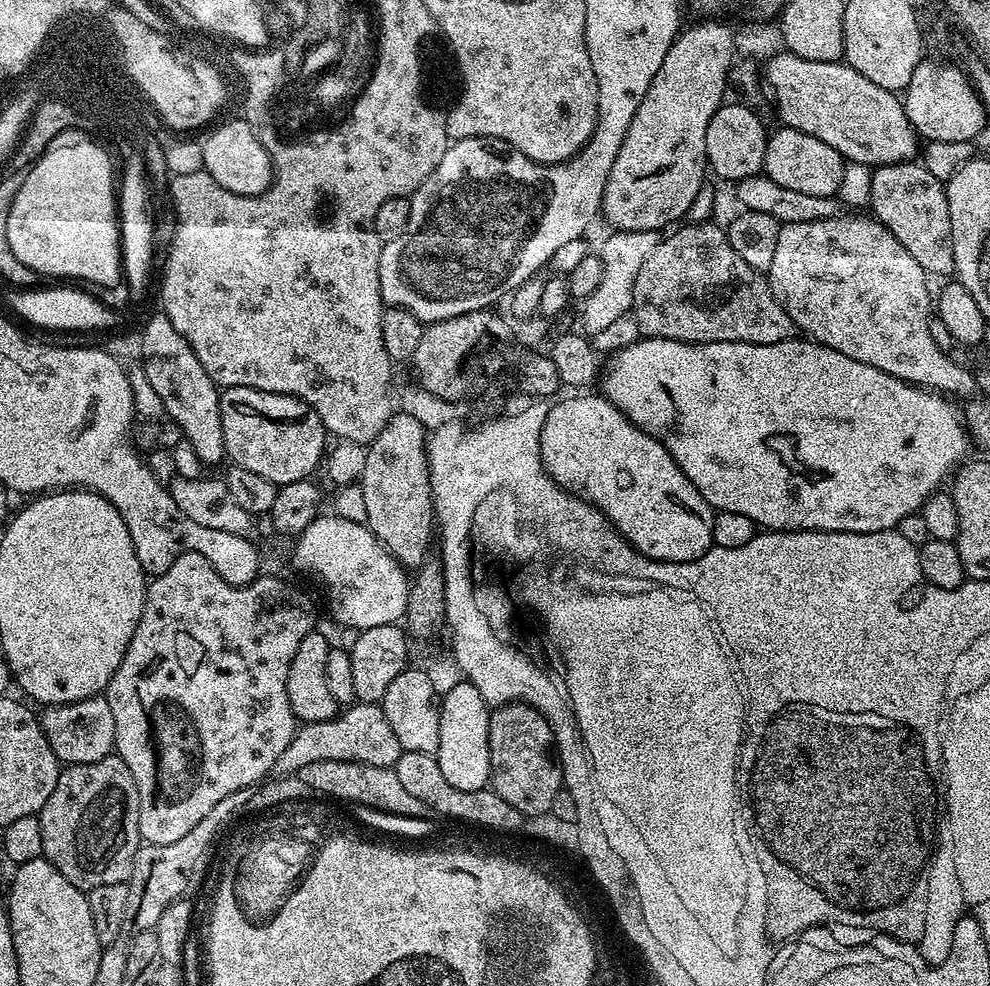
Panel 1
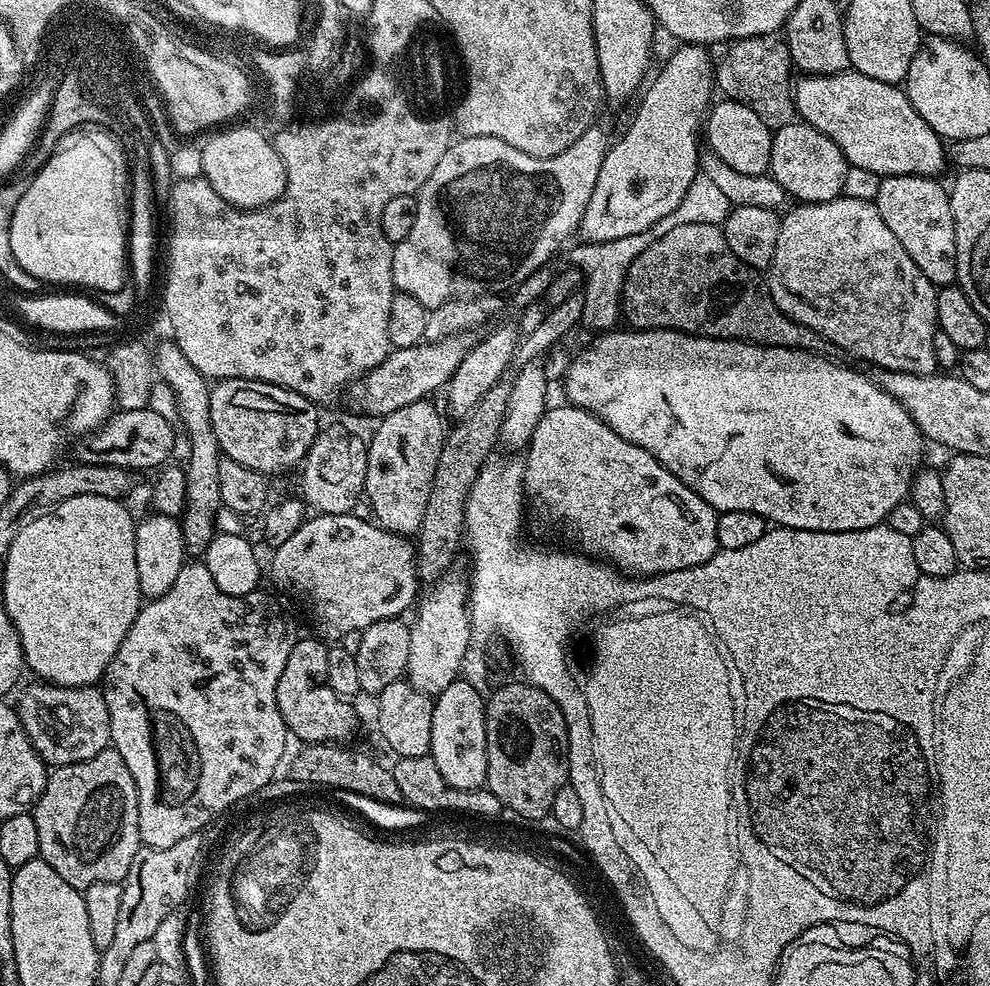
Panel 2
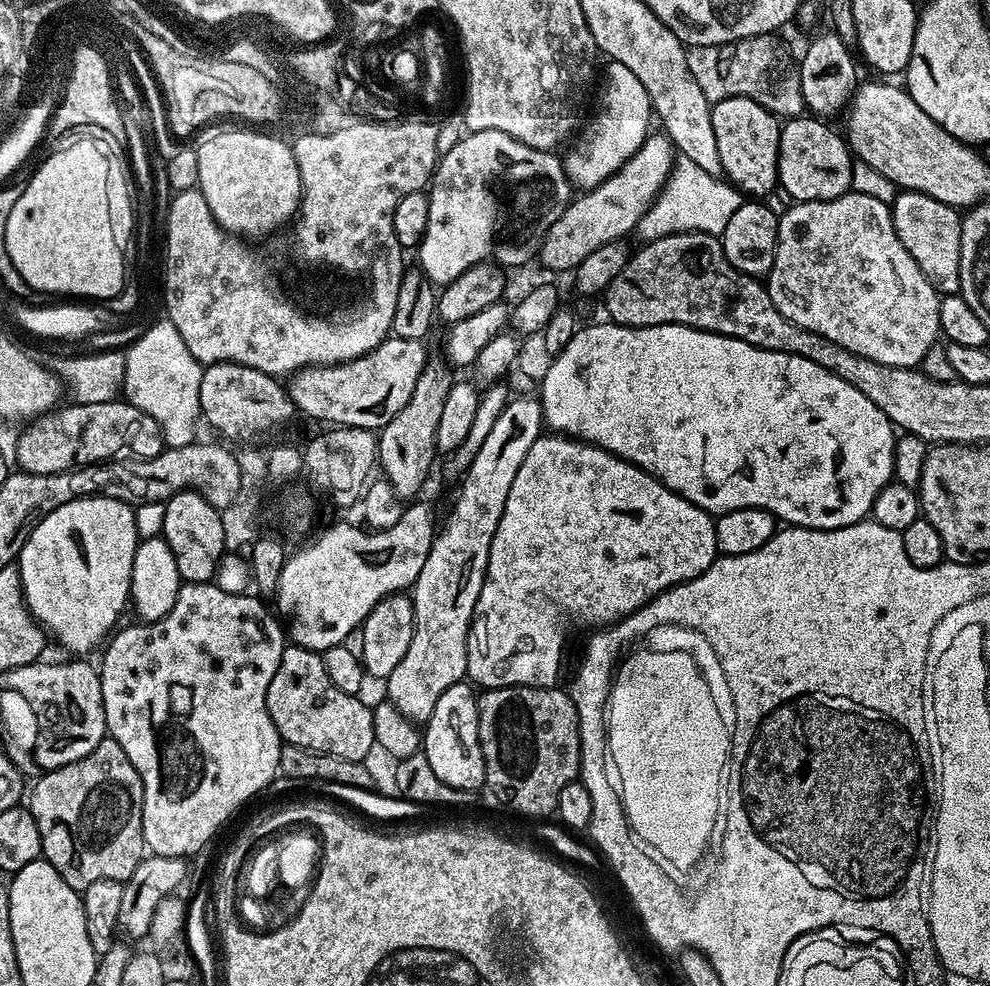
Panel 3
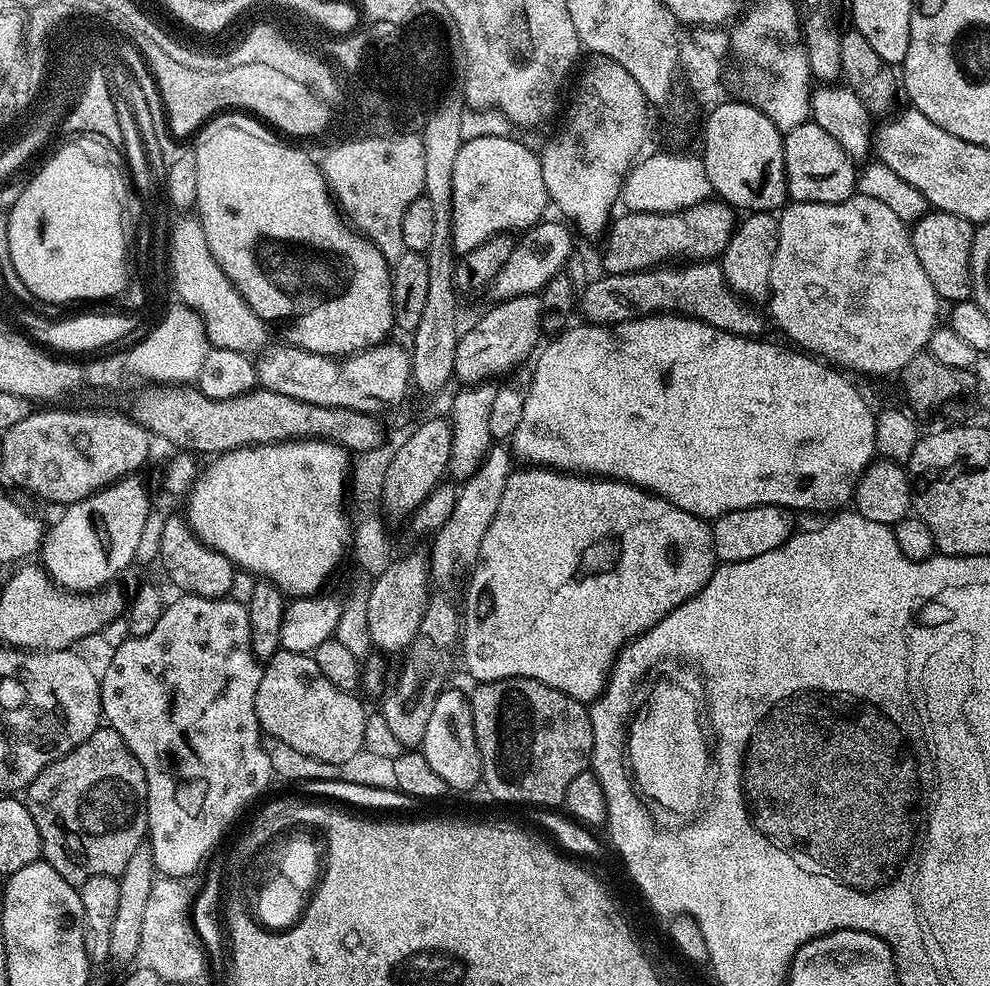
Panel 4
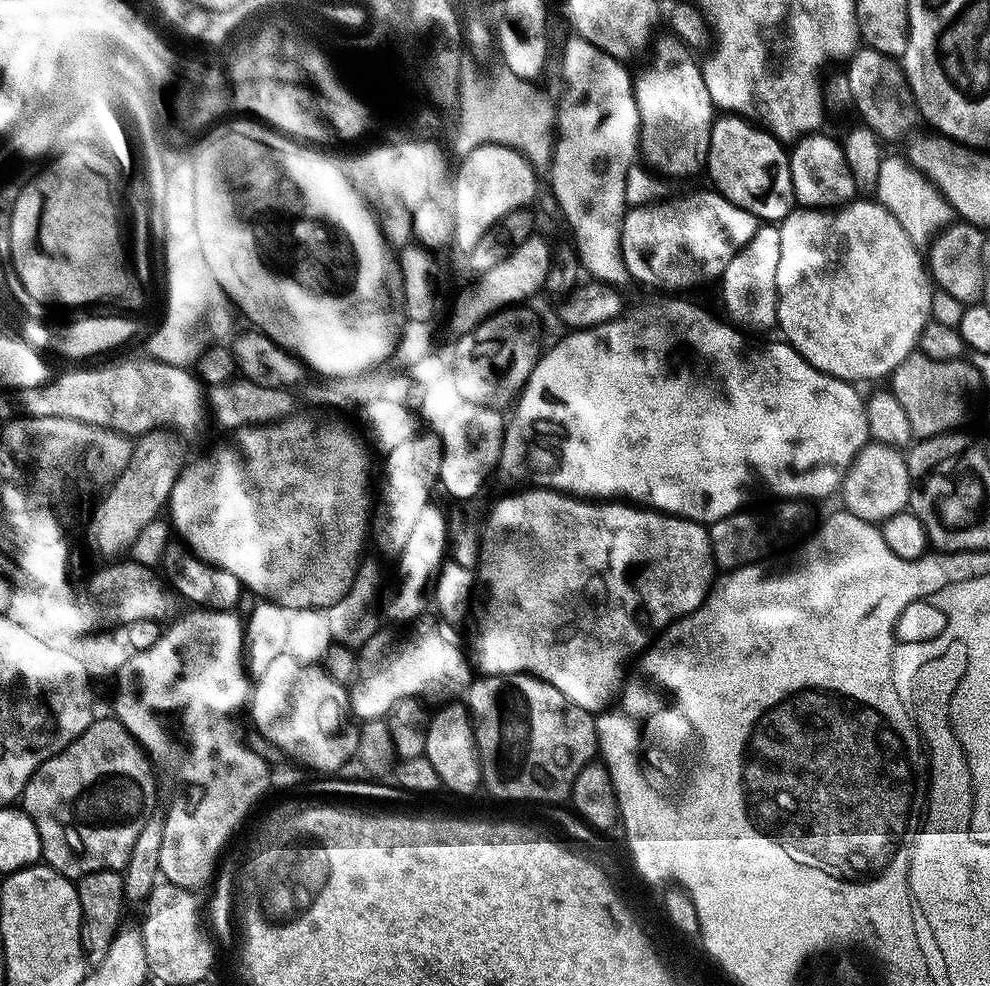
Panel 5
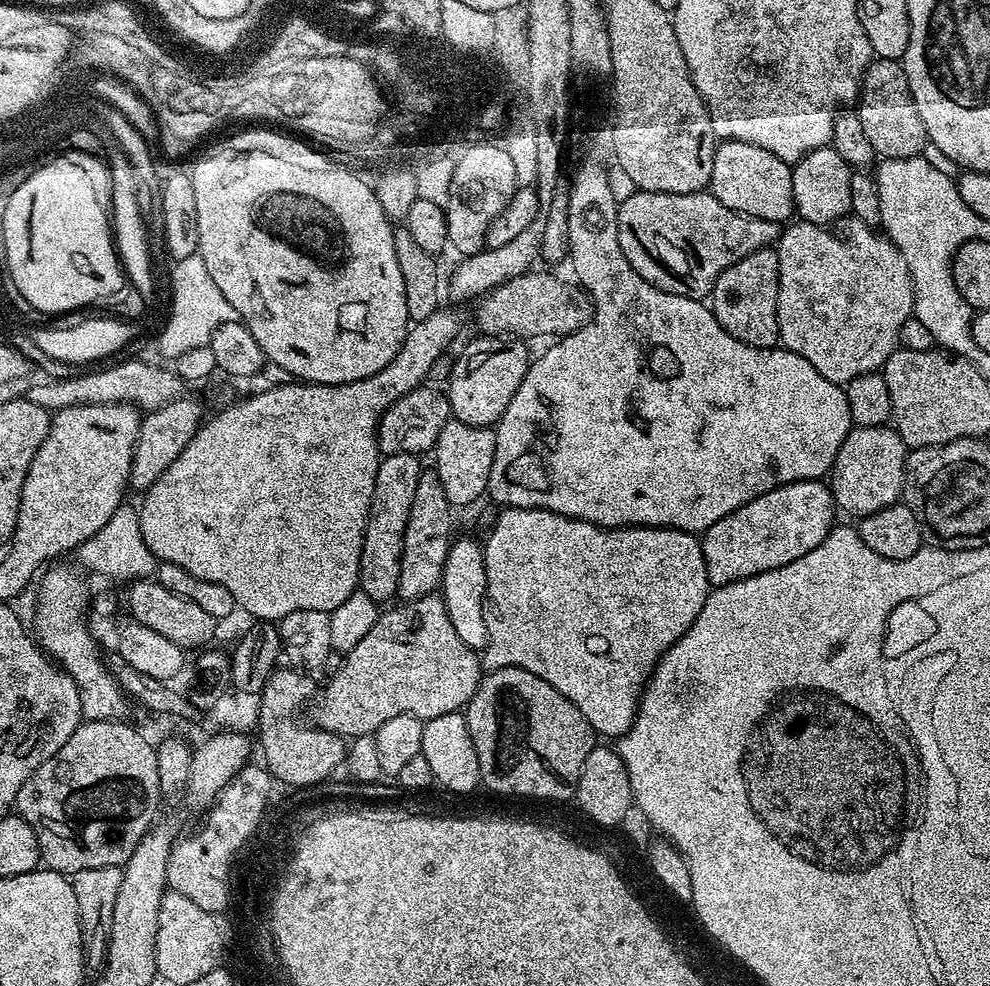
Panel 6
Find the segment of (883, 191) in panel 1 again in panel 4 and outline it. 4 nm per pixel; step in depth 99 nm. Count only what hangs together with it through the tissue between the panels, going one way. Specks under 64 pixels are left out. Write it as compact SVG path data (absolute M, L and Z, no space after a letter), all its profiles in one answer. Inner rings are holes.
M935 210L925 212L911 225L910 235L914 254L918 254L918 262L922 262L922 270L926 270L926 278L930 278L941 301L955 302L971 297L970 250L972 249L973 231L972 221L962 218L958 214Z

